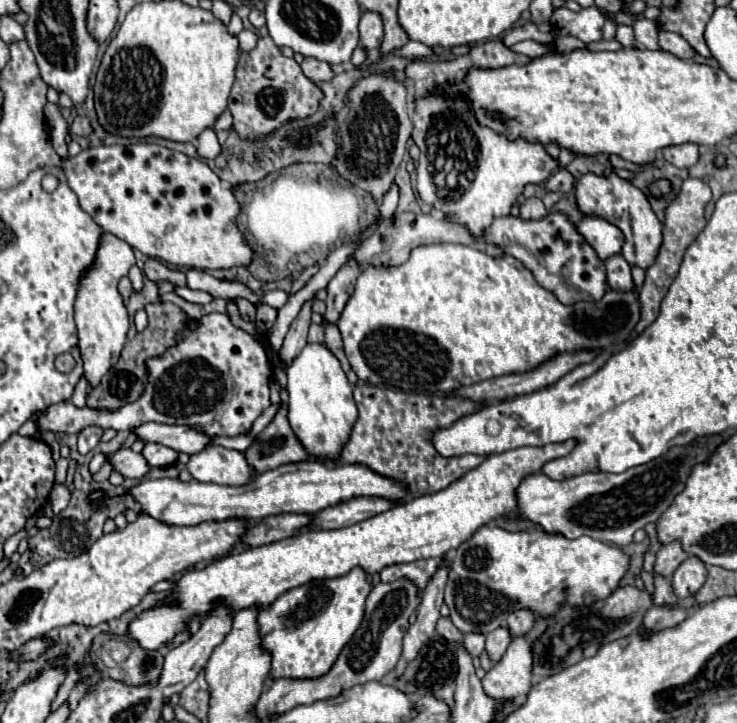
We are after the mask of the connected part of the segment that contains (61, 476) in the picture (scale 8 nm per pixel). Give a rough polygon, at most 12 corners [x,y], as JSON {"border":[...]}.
{"border":[[69,458],[55,462],[55,482],[66,481]]}

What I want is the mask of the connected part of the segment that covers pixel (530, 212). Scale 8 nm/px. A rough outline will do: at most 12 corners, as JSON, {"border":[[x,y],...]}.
{"border":[[539,198],[519,206],[519,218],[539,220],[547,210]]}

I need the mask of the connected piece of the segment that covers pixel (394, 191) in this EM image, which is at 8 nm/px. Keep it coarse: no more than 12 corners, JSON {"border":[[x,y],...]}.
{"border":[[393,182],[383,196],[381,216],[391,218],[399,202],[399,186]]}

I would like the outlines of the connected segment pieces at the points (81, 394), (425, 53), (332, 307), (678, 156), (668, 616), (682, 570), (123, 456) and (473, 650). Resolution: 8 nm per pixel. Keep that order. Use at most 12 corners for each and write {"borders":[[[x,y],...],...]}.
{"borders":[[[81,378],[71,402],[79,408],[87,406],[87,382]],[[409,40],[393,50],[393,56],[409,60],[429,58],[433,52],[421,42]],[[347,262],[327,286],[323,326],[335,324],[353,294],[359,268]],[[697,144],[667,146],[663,156],[677,168],[697,162]],[[653,606],[639,628],[657,634],[675,628],[687,616],[683,606]],[[687,558],[671,576],[679,600],[689,600],[707,578],[699,558]],[[117,450],[111,464],[125,478],[147,478],[143,454]],[[465,634],[463,646],[473,658],[485,650],[483,634]]]}

